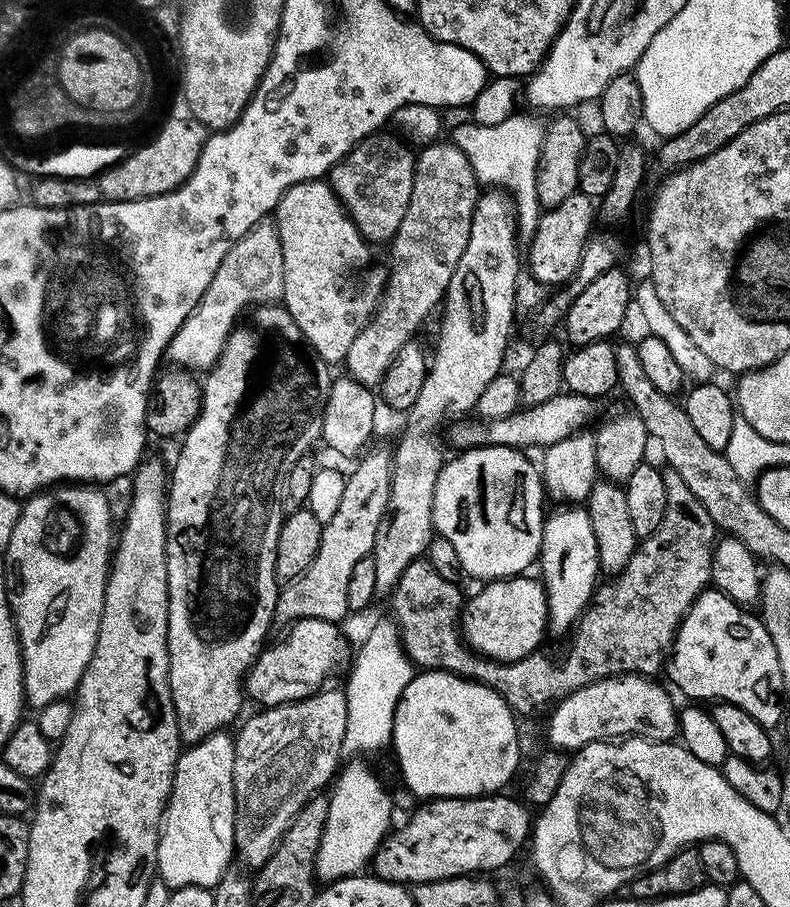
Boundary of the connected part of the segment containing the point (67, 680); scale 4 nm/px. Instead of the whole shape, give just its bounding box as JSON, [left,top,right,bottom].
[2,482,114,710]

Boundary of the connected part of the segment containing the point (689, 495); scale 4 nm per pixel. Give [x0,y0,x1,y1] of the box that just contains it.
[390,467,718,718]

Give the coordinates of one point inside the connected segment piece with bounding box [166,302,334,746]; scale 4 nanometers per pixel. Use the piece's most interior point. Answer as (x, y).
(264, 397)

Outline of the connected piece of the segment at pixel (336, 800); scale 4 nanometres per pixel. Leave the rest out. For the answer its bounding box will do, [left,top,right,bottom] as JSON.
[316,762,392,882]

